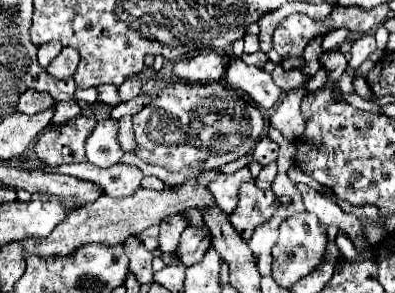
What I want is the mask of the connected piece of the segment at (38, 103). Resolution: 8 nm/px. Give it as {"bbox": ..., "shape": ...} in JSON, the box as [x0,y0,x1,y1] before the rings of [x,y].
{"bbox":[17,89,55,113],"shape":[[[27,89],[25,93],[21,93],[19,97],[19,105],[17,109],[23,111],[23,113],[39,113],[39,111],[45,111],[49,105],[53,105],[55,99],[49,97],[49,93],[45,91],[37,91],[37,89]]]}

